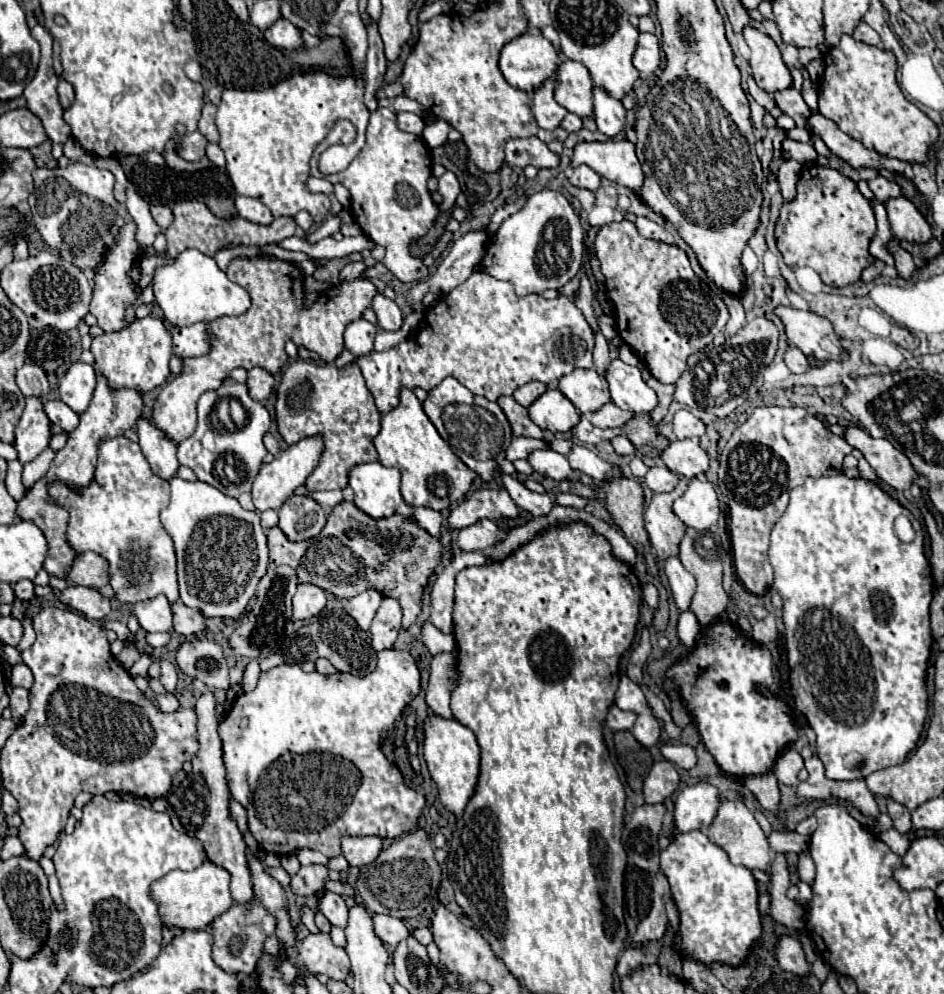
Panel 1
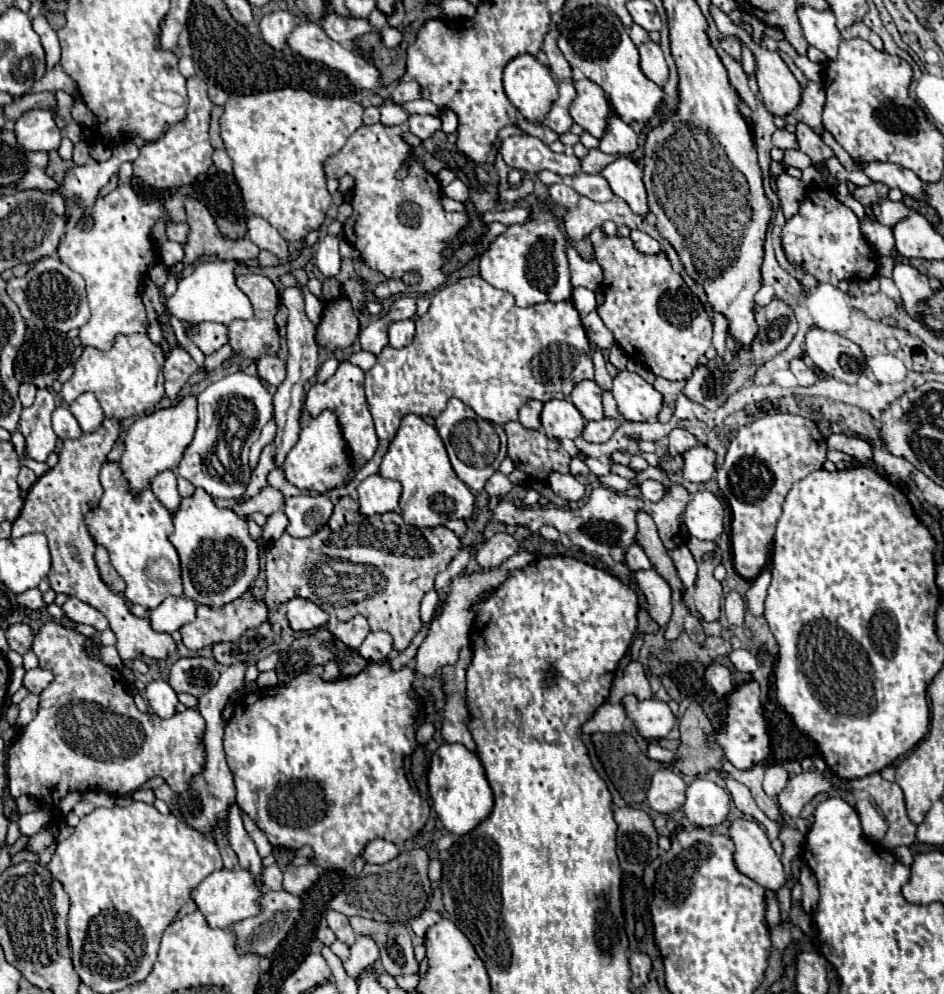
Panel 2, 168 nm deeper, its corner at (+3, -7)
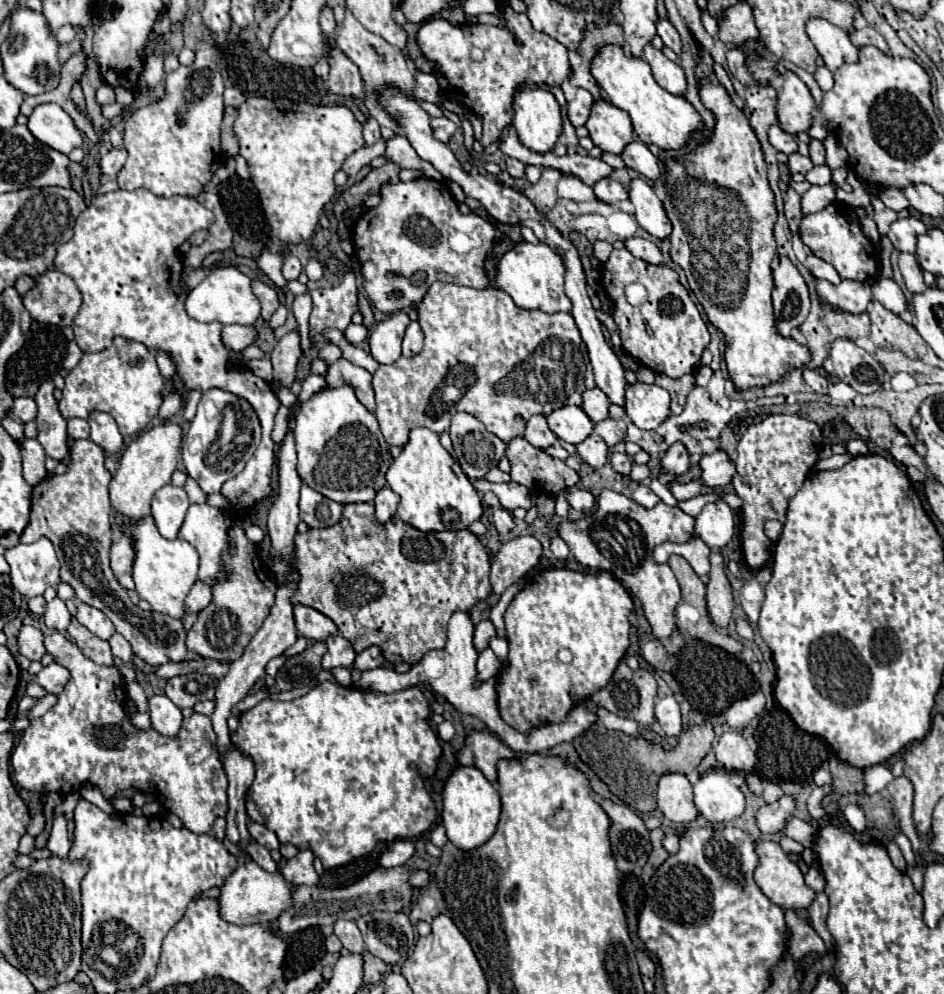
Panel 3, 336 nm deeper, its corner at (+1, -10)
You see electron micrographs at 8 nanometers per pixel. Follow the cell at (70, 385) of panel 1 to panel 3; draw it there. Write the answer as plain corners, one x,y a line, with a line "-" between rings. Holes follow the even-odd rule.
91,412
87,416
87,422
91,426
91,440
99,444
105,452
119,452
123,448
123,436
115,424
115,420
107,412

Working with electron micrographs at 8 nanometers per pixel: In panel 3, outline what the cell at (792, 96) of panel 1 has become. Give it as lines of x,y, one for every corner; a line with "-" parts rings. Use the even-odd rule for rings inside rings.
811,140
809,142
809,158
813,160
813,164
825,164
825,148
821,140

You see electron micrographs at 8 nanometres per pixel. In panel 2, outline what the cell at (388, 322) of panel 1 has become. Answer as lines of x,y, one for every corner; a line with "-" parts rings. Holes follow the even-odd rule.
411,319
397,321
389,327
389,345
395,349
401,349
411,343
413,335
415,335
415,323

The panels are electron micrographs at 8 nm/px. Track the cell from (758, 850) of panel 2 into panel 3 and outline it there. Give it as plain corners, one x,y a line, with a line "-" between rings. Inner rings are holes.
755,842
759,866
755,868
755,882
761,892
781,908
809,908
815,892
805,886
803,874
795,862
787,858
777,842

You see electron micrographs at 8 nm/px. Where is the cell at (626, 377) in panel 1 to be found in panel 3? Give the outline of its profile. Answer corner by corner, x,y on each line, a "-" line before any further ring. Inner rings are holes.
629,384
625,388
625,414
641,430
653,430
669,418
669,392
657,384

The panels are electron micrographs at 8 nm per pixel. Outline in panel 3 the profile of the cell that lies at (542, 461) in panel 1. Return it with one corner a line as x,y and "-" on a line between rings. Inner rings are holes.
579,488
577,490
569,490
565,494
565,498
567,498
569,506
579,510
579,512
591,512
591,508
595,504
595,498
593,498
593,494
589,490
579,490

